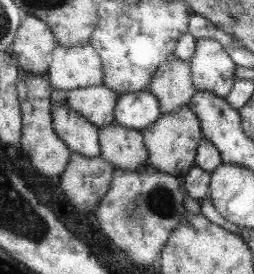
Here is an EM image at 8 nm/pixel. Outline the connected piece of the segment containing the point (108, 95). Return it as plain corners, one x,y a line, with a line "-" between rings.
102,84
85,89
53,90
51,101
55,104
67,102
69,109
101,129
115,123
114,109
119,96

